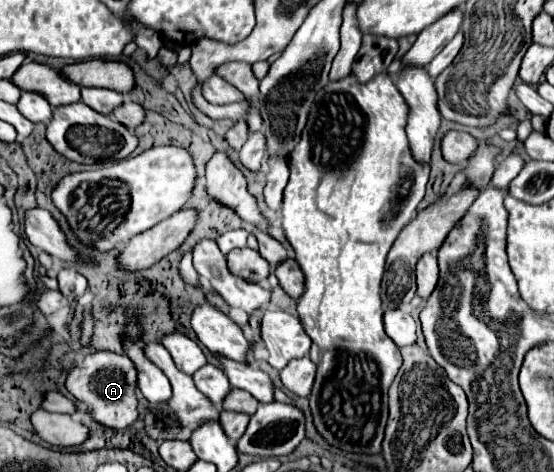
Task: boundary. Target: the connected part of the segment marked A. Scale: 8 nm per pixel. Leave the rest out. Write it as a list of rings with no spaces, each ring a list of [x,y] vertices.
[[[98,350],[94,354],[86,354],[74,360],[66,376],[66,388],[76,400],[88,404],[88,412],[98,424],[112,428],[112,430],[124,430],[132,422],[138,420],[138,400],[136,400],[138,380],[136,376],[138,372],[134,368],[134,362],[126,354]]]

